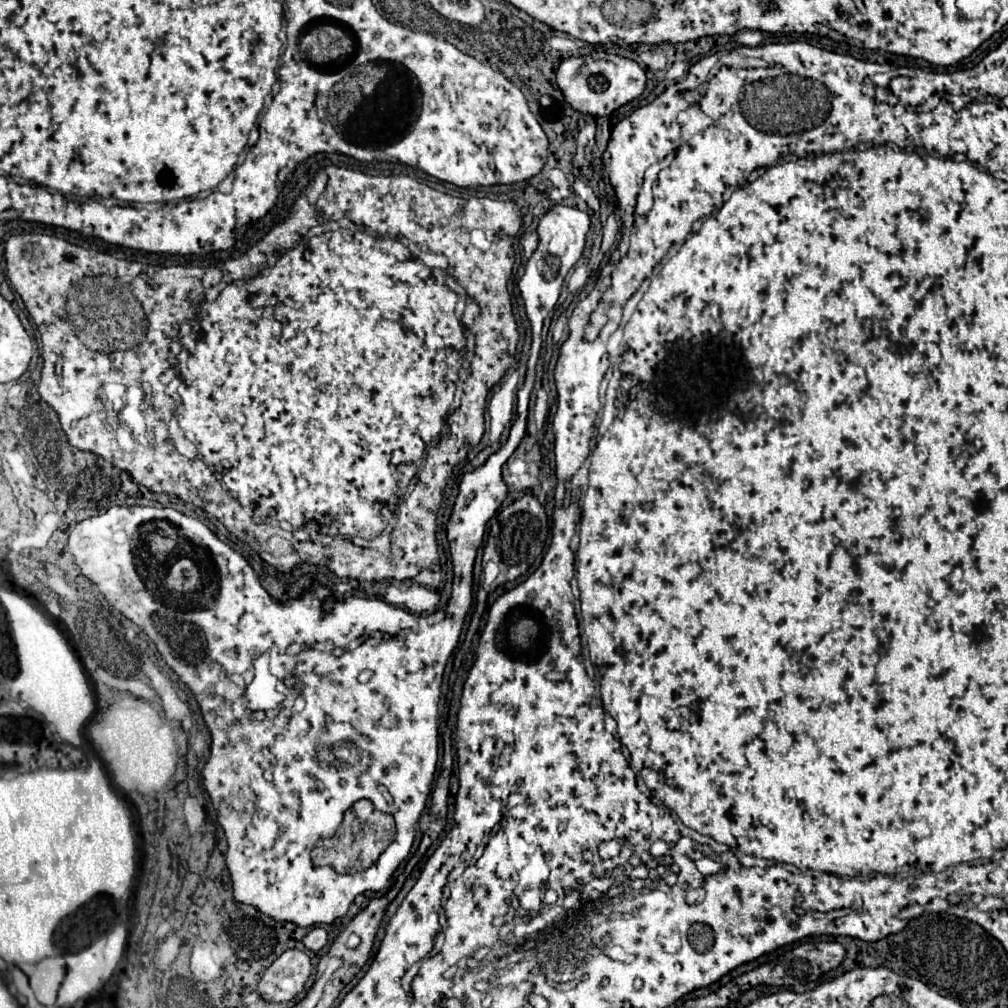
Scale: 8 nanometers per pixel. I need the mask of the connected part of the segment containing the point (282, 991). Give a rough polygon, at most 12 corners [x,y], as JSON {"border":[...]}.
{"border":[[301,950],[283,952],[259,980],[265,1002],[289,1002],[311,976]]}

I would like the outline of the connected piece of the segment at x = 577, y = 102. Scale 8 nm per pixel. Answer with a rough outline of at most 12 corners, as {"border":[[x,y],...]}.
{"border":[[605,52],[565,58],[557,86],[577,112],[609,116],[645,70]]}

